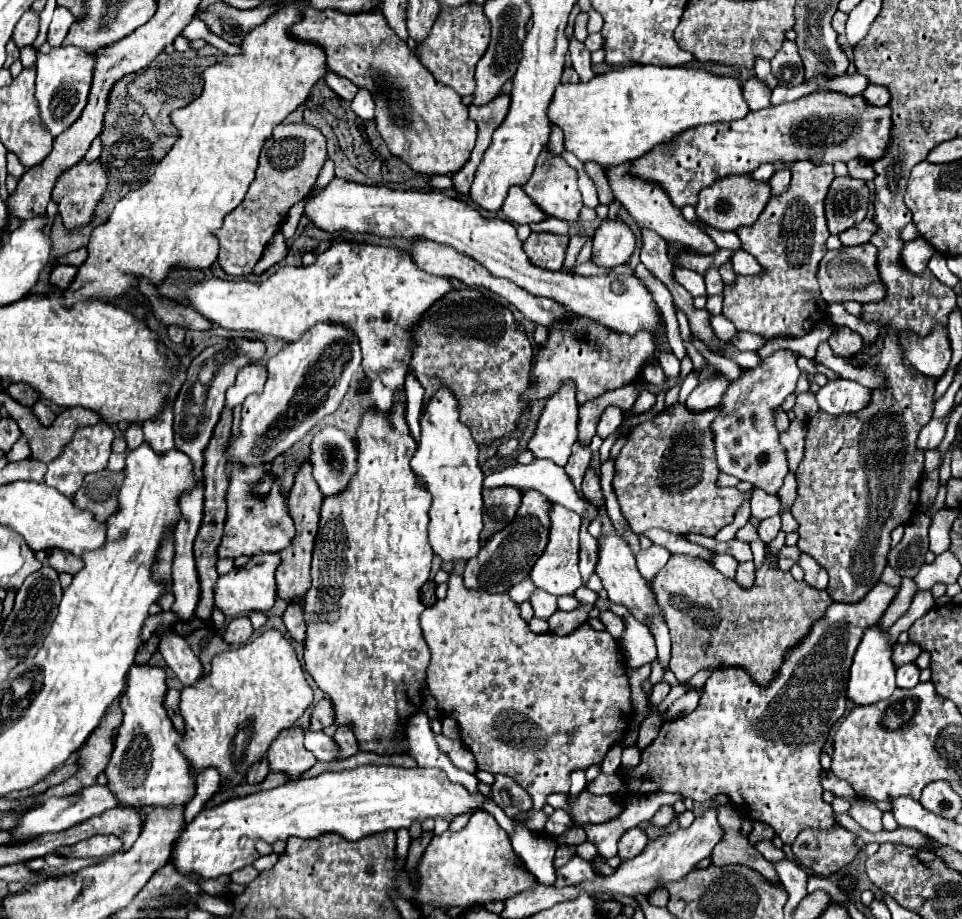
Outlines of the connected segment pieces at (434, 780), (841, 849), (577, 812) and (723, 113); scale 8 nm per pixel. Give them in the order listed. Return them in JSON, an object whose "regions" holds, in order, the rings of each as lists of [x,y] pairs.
{"regions":[[[[365,764],[353,770],[325,772],[315,778],[293,780],[271,790],[259,790],[205,808],[179,838],[175,868],[181,874],[195,872],[197,878],[217,878],[257,860],[257,840],[273,844],[289,836],[313,838],[325,832],[359,840],[383,830],[409,828],[413,820],[425,820],[427,816],[447,816],[453,820],[463,812],[479,810],[481,802],[483,796],[471,796],[461,784],[449,782],[445,772],[437,768]]],[[[839,824],[829,830],[803,830],[793,842],[793,854],[803,868],[819,876],[829,876],[855,858],[855,838],[853,832]]],[[[587,790],[579,792],[579,796],[567,796],[571,806],[571,818],[575,824],[583,826],[587,822],[609,822],[611,818],[623,812],[623,804],[613,796],[595,796]]],[[[627,66],[595,76],[589,82],[559,84],[549,106],[549,120],[565,134],[565,150],[573,152],[581,162],[593,160],[601,166],[613,166],[637,160],[651,148],[669,144],[677,134],[699,124],[729,122],[743,118],[749,106],[743,98],[741,82],[731,76],[717,76],[703,68],[667,68],[667,66]]]]}

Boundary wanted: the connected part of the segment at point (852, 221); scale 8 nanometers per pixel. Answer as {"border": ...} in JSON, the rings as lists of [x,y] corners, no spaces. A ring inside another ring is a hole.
{"border":[[[851,176],[835,178],[825,198],[825,214],[831,234],[841,234],[843,230],[857,226],[869,206],[869,188],[863,180]]]}

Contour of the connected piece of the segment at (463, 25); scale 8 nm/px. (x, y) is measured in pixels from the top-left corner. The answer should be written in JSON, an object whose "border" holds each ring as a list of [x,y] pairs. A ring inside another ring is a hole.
{"border":[[[469,2],[461,8],[453,8],[453,12],[441,12],[441,16],[437,16],[429,38],[417,48],[417,56],[441,84],[451,86],[461,96],[467,96],[473,94],[475,64],[485,54],[489,34],[489,20],[483,12],[483,6]]]}

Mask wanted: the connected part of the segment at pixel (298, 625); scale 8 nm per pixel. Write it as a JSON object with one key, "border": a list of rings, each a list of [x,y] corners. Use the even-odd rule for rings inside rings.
{"border":[[[293,600],[293,604],[291,602],[287,604],[287,608],[283,612],[283,622],[285,622],[291,638],[295,638],[299,642],[305,640],[307,626],[305,626],[305,614],[303,614],[303,604],[301,602]]]}

